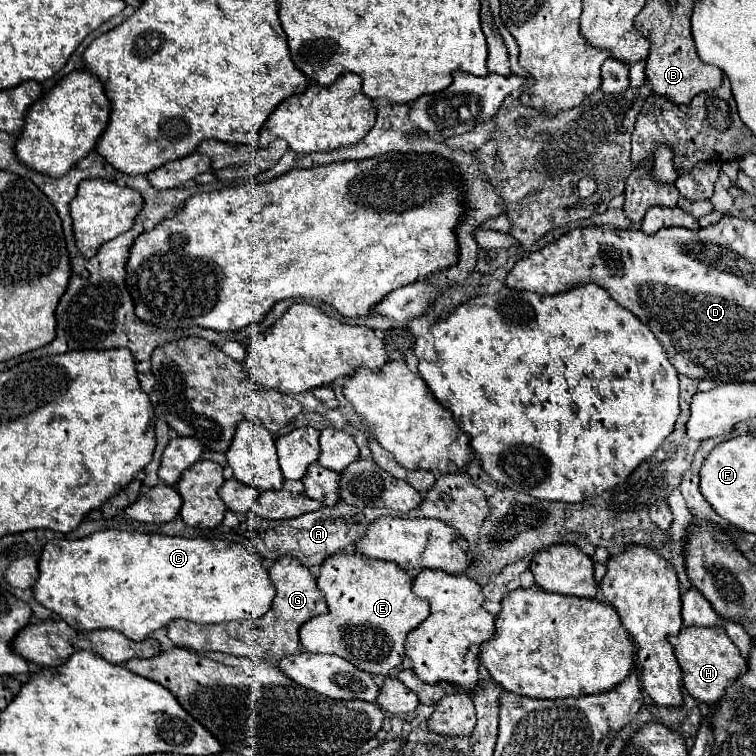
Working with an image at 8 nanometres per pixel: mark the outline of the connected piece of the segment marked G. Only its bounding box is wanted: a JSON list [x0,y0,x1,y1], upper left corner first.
[168,556,328,664]

